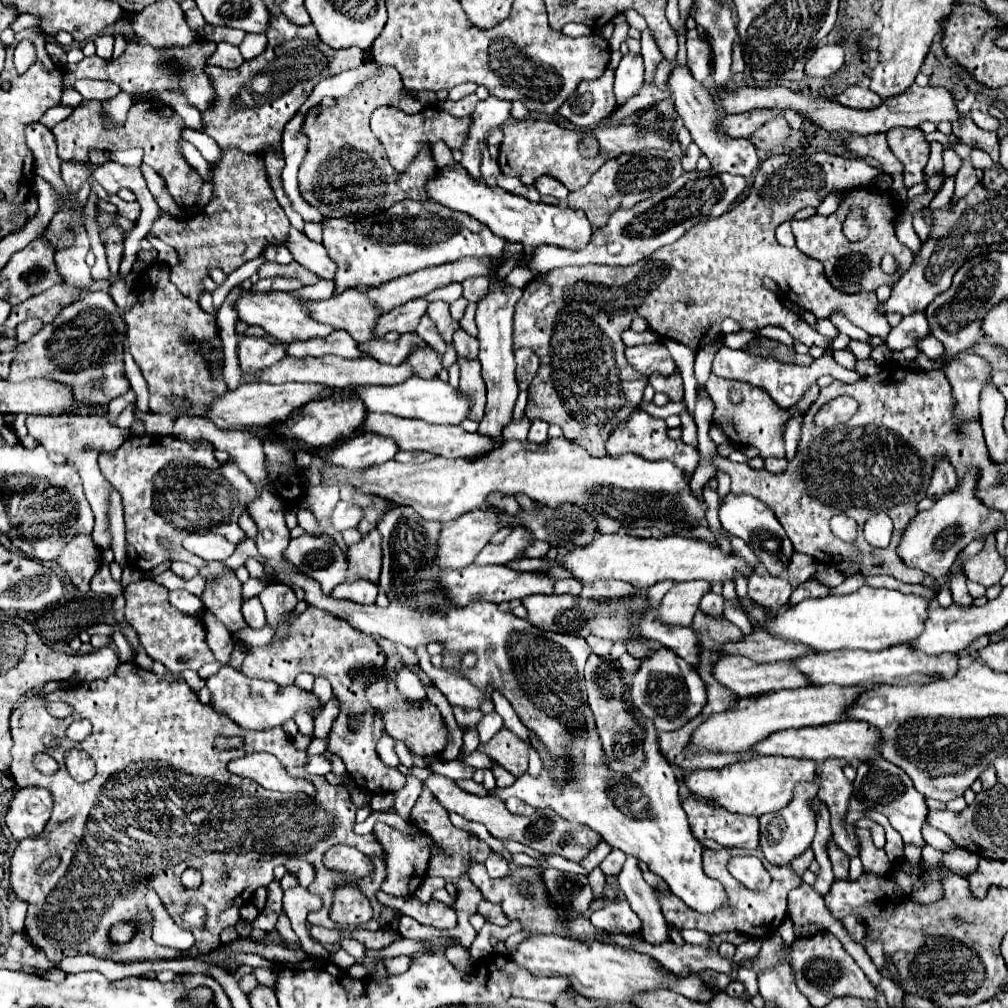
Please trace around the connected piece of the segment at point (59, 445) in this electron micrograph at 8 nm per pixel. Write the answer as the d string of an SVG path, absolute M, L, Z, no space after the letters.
M29 415L27 417L27 429L29 435L45 445L47 451L51 453L61 453L69 465L73 465L83 481L85 487L85 497L93 509L95 515L95 531L93 531L93 541L97 541L99 549L109 549L111 547L111 537L107 531L107 503L109 503L109 491L111 485L105 481L97 467L97 457L105 451L105 447L121 447L125 439L129 437L129 429L113 427L107 423L103 415Z

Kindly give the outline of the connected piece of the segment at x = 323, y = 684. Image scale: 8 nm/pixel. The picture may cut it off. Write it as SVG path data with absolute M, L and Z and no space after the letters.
M315 679L315 685L313 685L313 693L317 697L321 697L321 707L331 699L331 685L325 681L325 679Z

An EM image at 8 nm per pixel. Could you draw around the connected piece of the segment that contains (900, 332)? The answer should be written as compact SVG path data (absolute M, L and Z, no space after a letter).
M913 313L909 317L903 317L897 327L891 329L887 337L887 347L889 349L899 349L899 347L917 347L923 337L929 335L929 325L923 313Z

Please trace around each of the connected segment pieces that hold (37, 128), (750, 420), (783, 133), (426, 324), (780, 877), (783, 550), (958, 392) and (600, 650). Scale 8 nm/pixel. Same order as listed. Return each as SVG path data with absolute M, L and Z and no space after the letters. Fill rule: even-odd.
M35 123L25 129L25 137L27 137L27 147L33 151L33 157L37 163L35 173L47 179L51 185L55 185L61 193L65 193L65 185L59 173L61 161L57 157L57 145L55 145L53 131L47 129L43 123Z
M709 377L707 387L711 389L711 399L715 403L715 413L713 413L713 423L717 427L723 429L723 433L727 435L727 439L735 445L743 445L743 447L755 447L761 457L783 457L785 455L785 447L783 447L783 437L781 437L781 429L785 425L785 421L793 415L801 415L805 413L805 409L817 399L819 389L817 383L813 383L805 395L801 397L801 401L789 409L779 407L775 401L769 396L767 391L759 387L751 387L747 383L739 383L739 381L729 381L723 377ZM731 391L739 391L743 395L741 403L733 403L729 393Z
M775 117L761 125L753 135L751 141L757 149L773 149L779 141L783 141L791 133L787 121L783 117Z
M427 315L421 317L421 321L419 321L415 333L417 333L423 341L427 341L429 345L433 345L433 349L437 349L437 353L441 353L441 355L445 353L445 347L447 347L447 345L445 345L445 341L441 341L441 335L437 333L433 321L429 321Z
M760 847L752 850L746 849L705 849L703 851L703 871L707 877L713 877L717 881L721 881L721 885L725 887L727 891L727 907L721 907L721 909L715 909L713 913L697 913L693 909L687 909L687 905L675 897L673 893L661 893L655 889L655 895L661 903L661 911L663 911L663 917L667 919L667 923L679 927L679 929L701 929L701 931L707 931L709 935L717 935L717 933L723 933L723 931L743 931L743 935L747 937L765 937L765 935L771 935L777 925L781 925L781 921L785 919L785 913L787 913L787 895L791 889L799 887L801 885L801 877L793 873L791 865L773 865L765 859L764 854ZM735 855L754 855L763 862L765 867L769 869L773 881L769 885L769 889L757 893L757 891L751 891L747 889L743 883L739 883L737 879L733 879L733 875L727 871L727 863L731 857Z
M729 493L725 497L721 509L719 509L719 519L721 519L721 525L729 533L733 533L737 537L743 537L743 541L751 547L751 551L757 555L761 565L771 575L777 577L789 567L789 561L791 561L795 549L793 549L785 529L781 529L781 523L773 517L773 513L769 513L767 505L763 505L755 497L731 497L731 493Z
M959 353L957 357L941 365L941 371L953 387L953 397L957 401L957 417L979 419L977 401L985 377L991 375L991 365L983 357Z
M589 635L586 638L587 643L591 647L592 651L599 656L606 656L610 653L610 649L613 645L612 641L599 638L594 635Z

